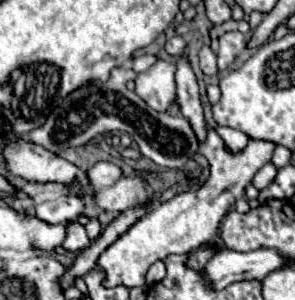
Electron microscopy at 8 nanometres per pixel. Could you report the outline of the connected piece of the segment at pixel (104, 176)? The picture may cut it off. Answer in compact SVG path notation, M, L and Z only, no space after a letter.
M98 162L90 172L86 172L90 176L90 180L94 180L94 188L106 188L106 186L112 186L120 176L120 168L110 164L110 162Z

